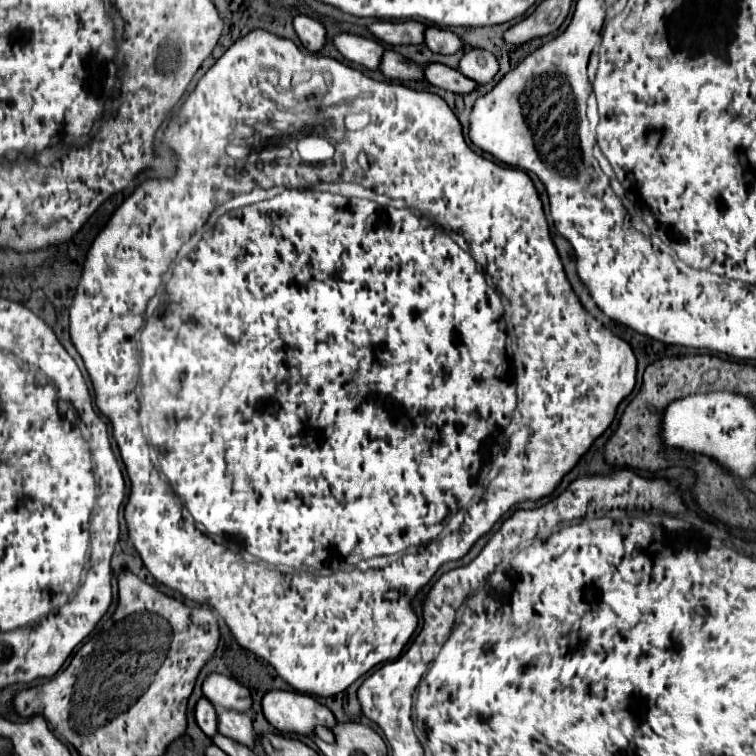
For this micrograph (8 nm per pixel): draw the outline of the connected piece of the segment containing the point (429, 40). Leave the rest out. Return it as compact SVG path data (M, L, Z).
M428 27L426 29L426 47L434 53L442 53L442 55L452 55L456 51L460 51L464 47L462 39L448 31L448 29L440 29L440 27Z

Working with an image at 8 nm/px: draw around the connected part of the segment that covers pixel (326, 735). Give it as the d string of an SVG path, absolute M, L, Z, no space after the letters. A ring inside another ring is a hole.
M268 691L262 699L262 711L268 723L280 731L280 733L294 733L294 735L306 735L306 737L320 737L326 743L334 743L334 725L338 723L332 711L324 705L320 705L316 699L312 699L306 693L298 691Z

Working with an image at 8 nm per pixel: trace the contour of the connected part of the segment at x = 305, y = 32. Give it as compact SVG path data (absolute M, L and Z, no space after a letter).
M300 15L300 17L294 19L294 29L296 29L302 45L310 53L318 53L324 47L324 43L326 43L326 29L324 29L322 23Z

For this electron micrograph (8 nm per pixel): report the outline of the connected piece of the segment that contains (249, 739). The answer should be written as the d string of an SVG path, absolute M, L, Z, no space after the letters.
M220 709L218 711L218 731L240 743L246 745L250 749L254 749L256 743L256 735L252 729L252 719L248 713L238 713L238 711L228 711L228 709Z

